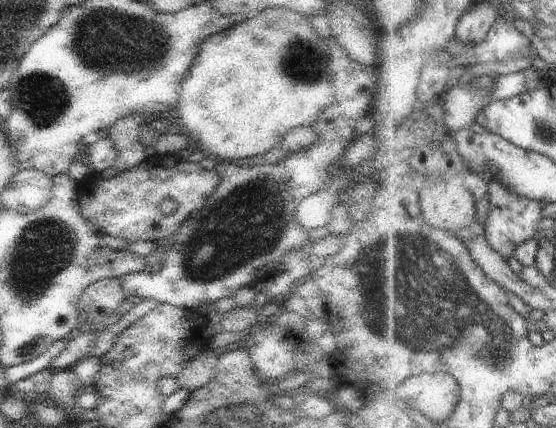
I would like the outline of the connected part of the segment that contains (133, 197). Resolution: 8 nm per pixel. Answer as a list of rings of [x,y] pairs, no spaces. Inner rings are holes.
[[[151,153],[132,169],[120,171],[111,178],[92,178],[92,181],[94,194],[84,199],[80,211],[98,233],[128,242],[149,240],[162,244],[171,241],[171,236],[178,234],[188,217],[206,205],[221,180],[215,169],[203,169],[173,154]],[[168,197],[176,201],[178,208],[166,216],[162,214],[161,205]]]

